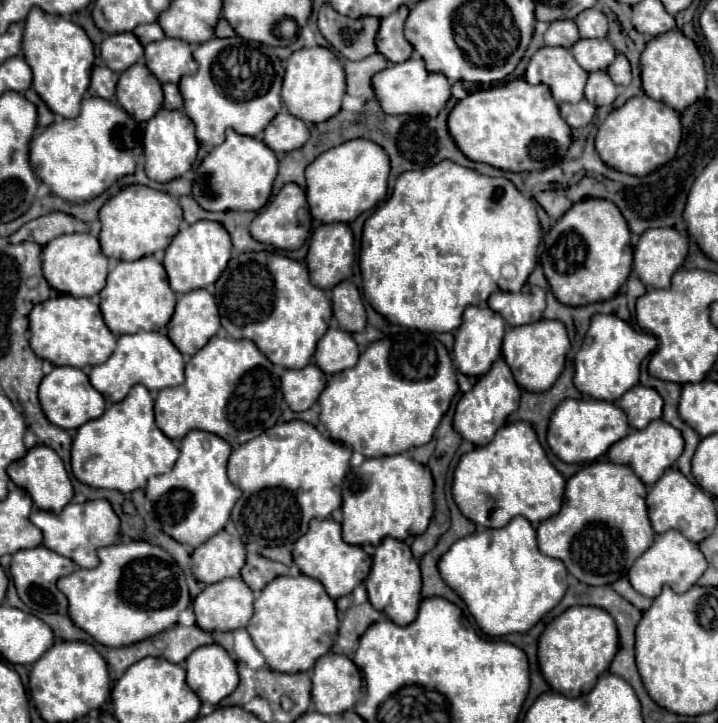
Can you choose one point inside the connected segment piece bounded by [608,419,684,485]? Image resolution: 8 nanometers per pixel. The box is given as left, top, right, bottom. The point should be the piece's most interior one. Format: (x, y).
(650, 451)

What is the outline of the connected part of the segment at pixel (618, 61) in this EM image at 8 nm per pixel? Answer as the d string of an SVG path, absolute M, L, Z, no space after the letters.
M622 53L616 55L614 65L610 65L610 69L606 69L606 73L610 75L610 79L616 85L630 85L630 79L632 79L632 75L630 75L630 63L628 63L628 59Z

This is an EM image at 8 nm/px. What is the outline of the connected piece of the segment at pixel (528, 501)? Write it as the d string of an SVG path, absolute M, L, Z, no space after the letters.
M518 421L518 423L508 423L502 429L498 429L498 433L490 445L476 447L474 451L462 455L462 459L454 471L452 493L454 493L456 505L470 521L474 521L482 527L488 527L488 529L498 529L516 515L522 515L532 523L538 523L538 521L544 521L546 517L556 515L562 507L564 485L566 485L566 479L548 461L542 445L538 443L538 437L536 437L532 425L526 421Z

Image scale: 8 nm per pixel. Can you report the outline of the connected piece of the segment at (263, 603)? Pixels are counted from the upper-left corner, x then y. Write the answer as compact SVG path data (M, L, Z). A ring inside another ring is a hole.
M306 575L276 577L254 601L254 617L246 631L270 669L280 673L300 673L310 671L318 657L332 649L338 631L336 613L334 599L322 589L320 581Z

